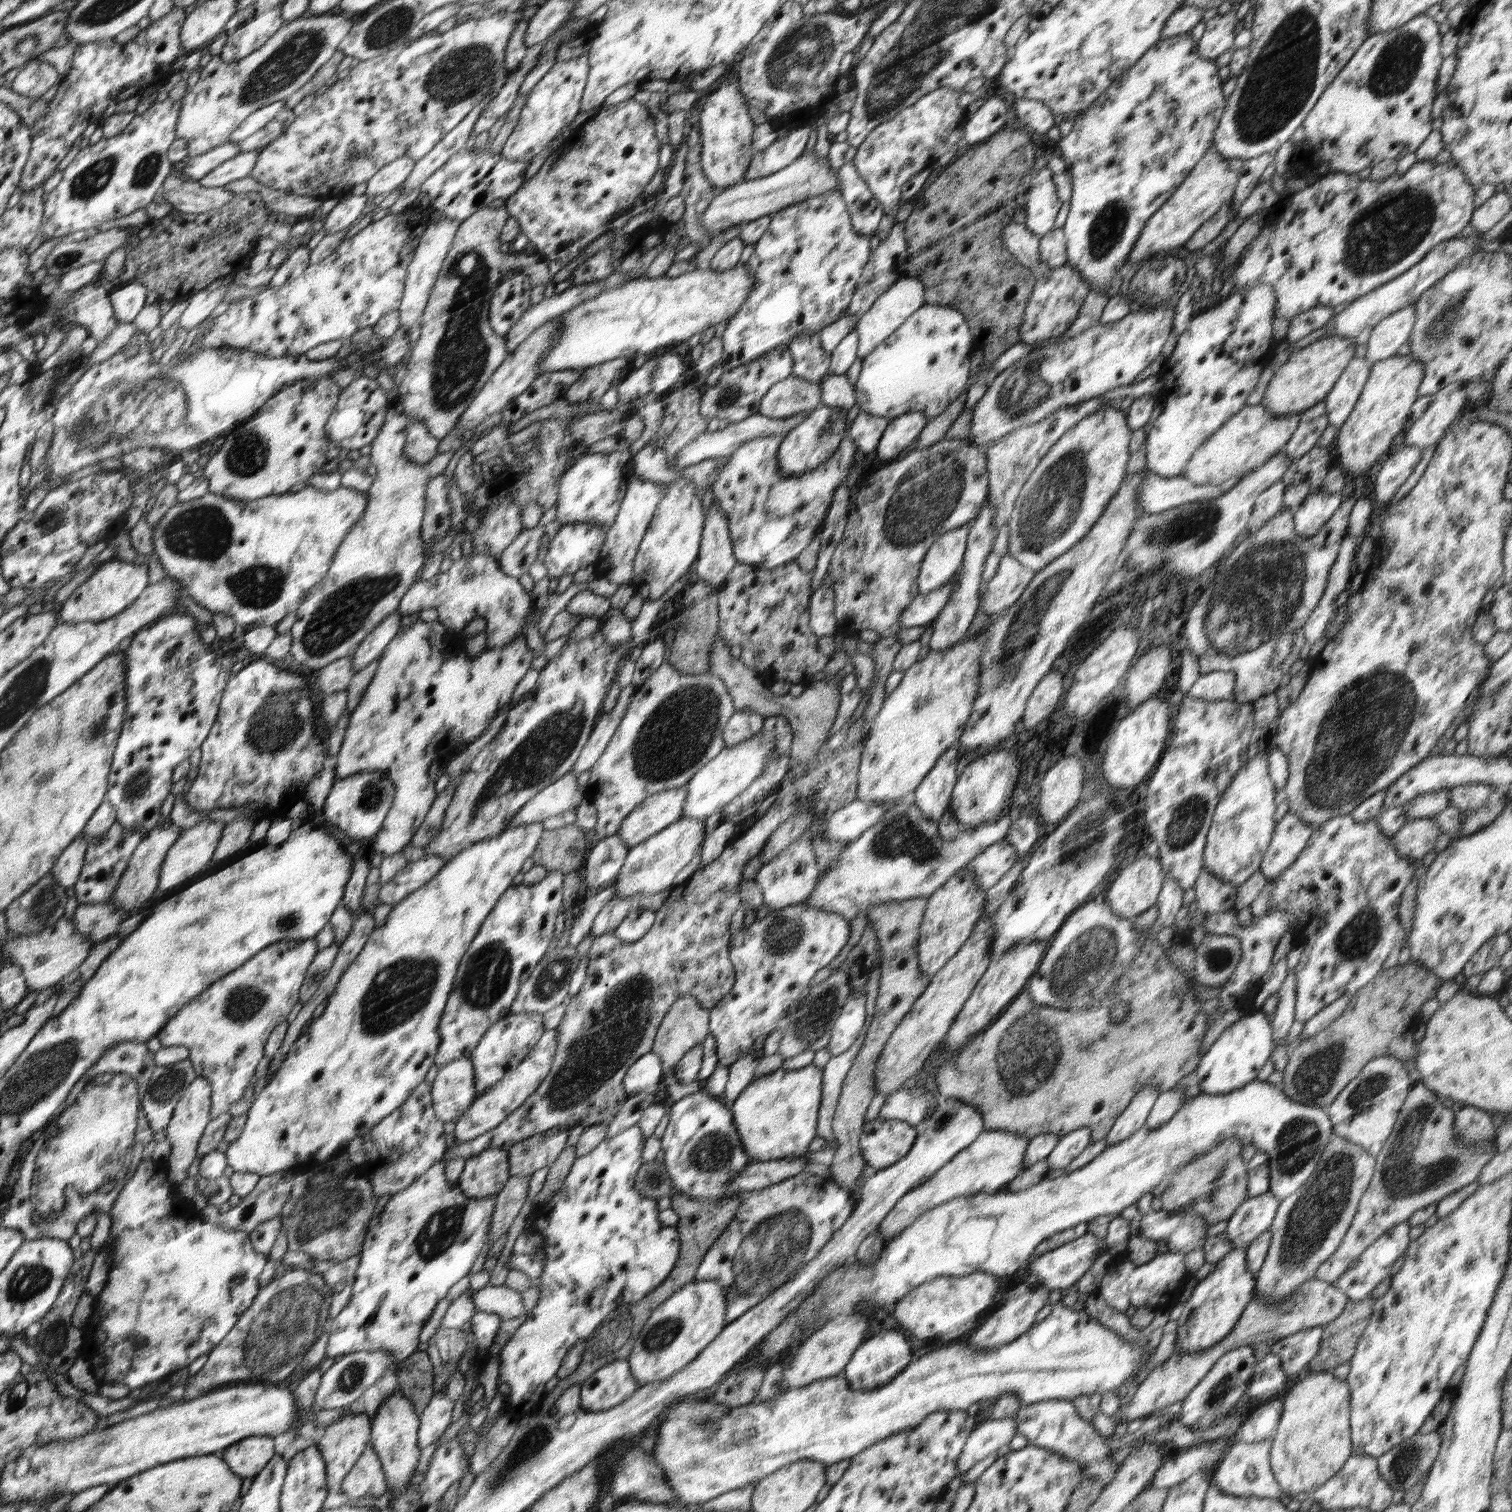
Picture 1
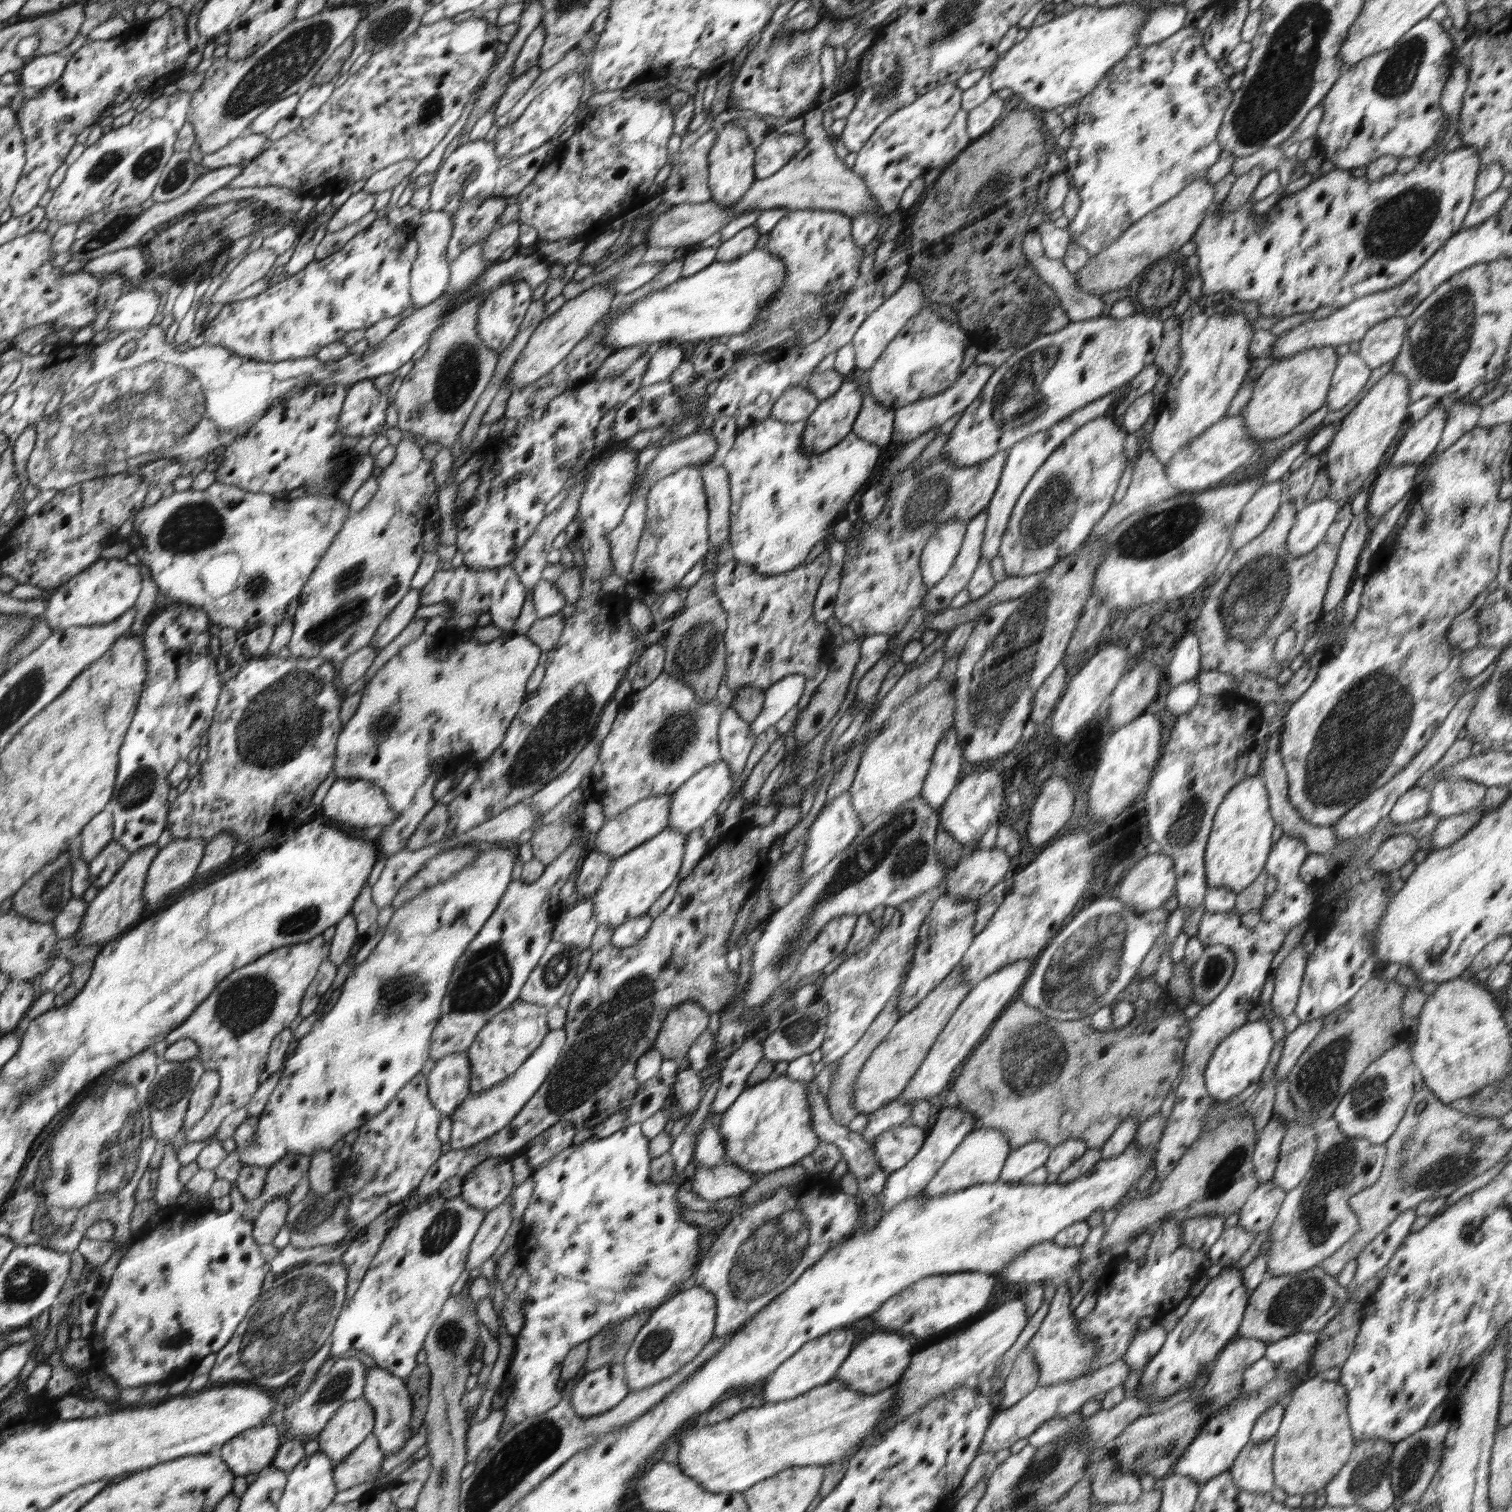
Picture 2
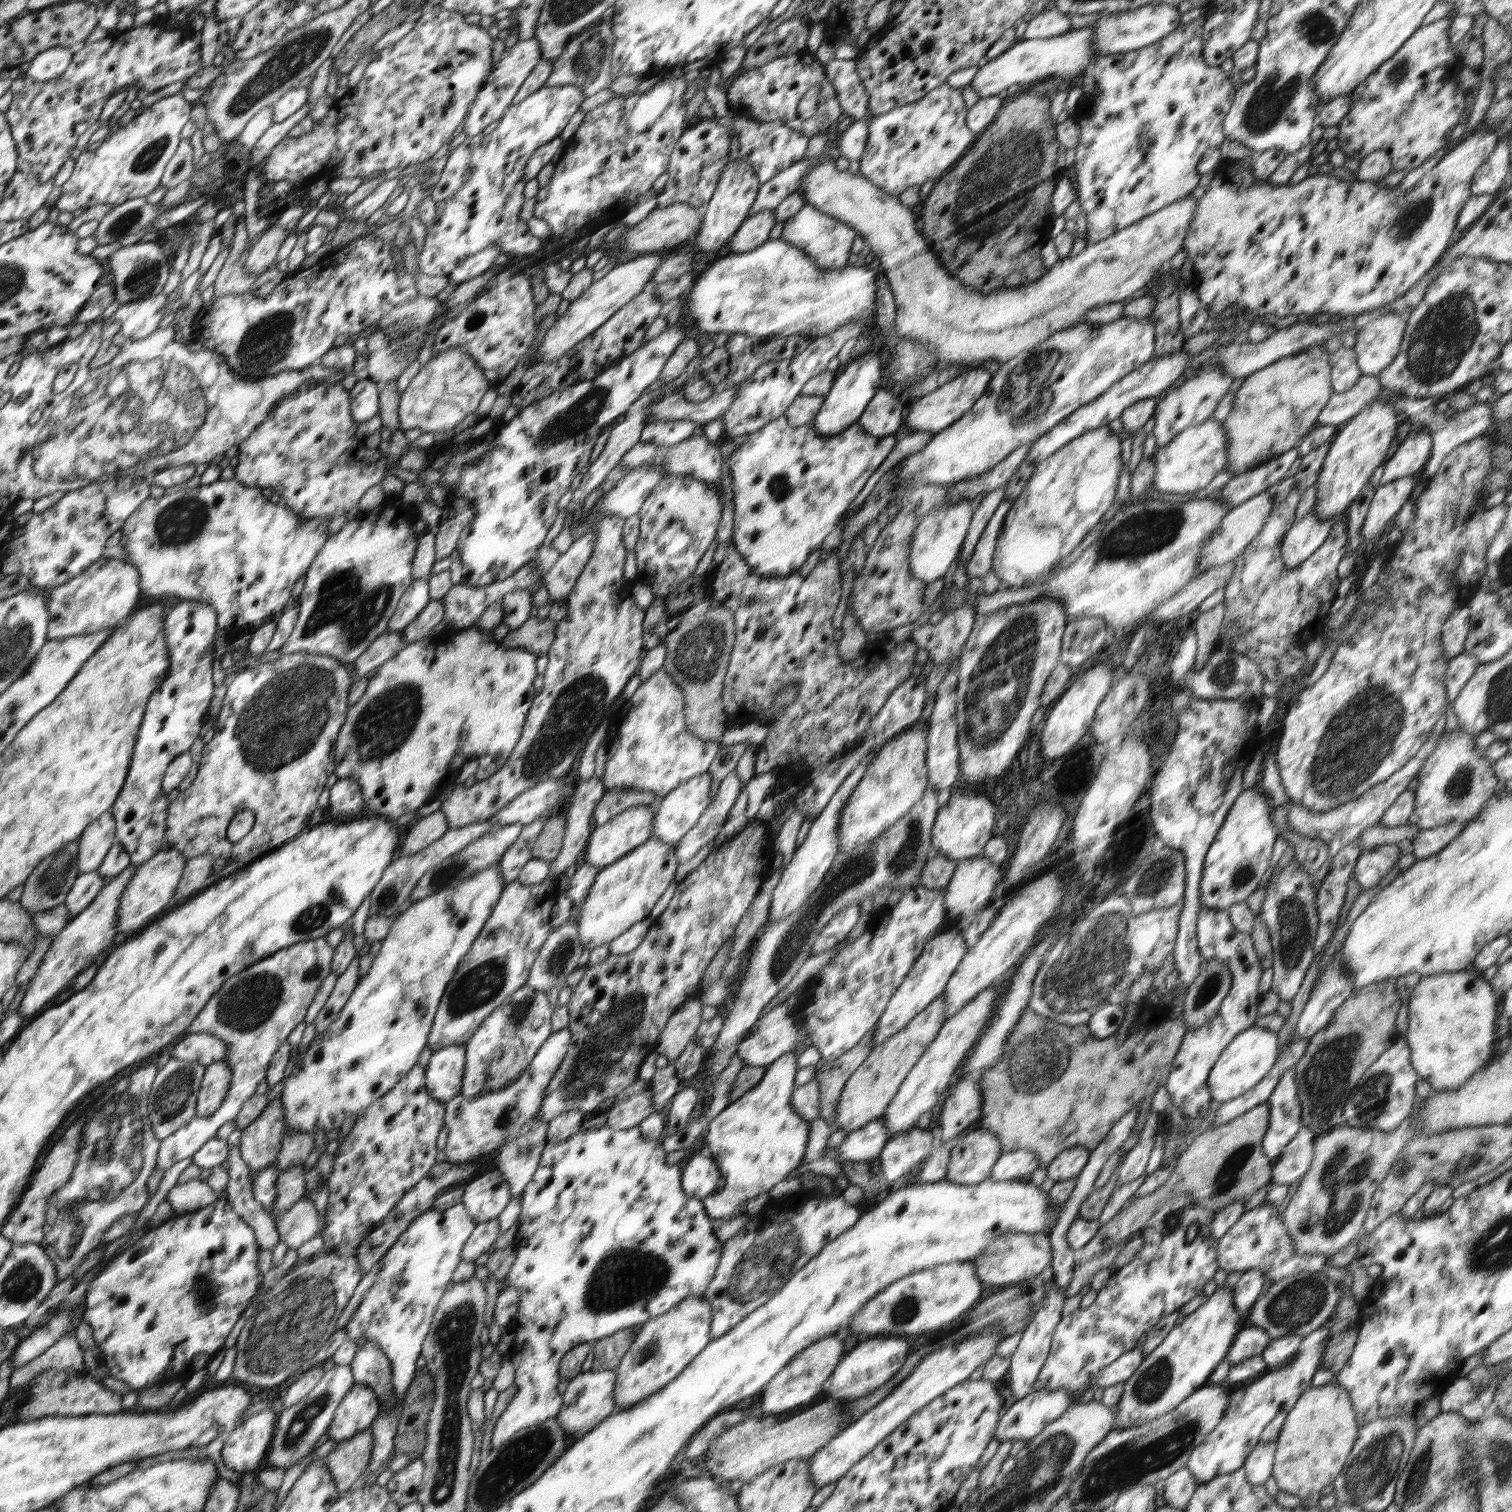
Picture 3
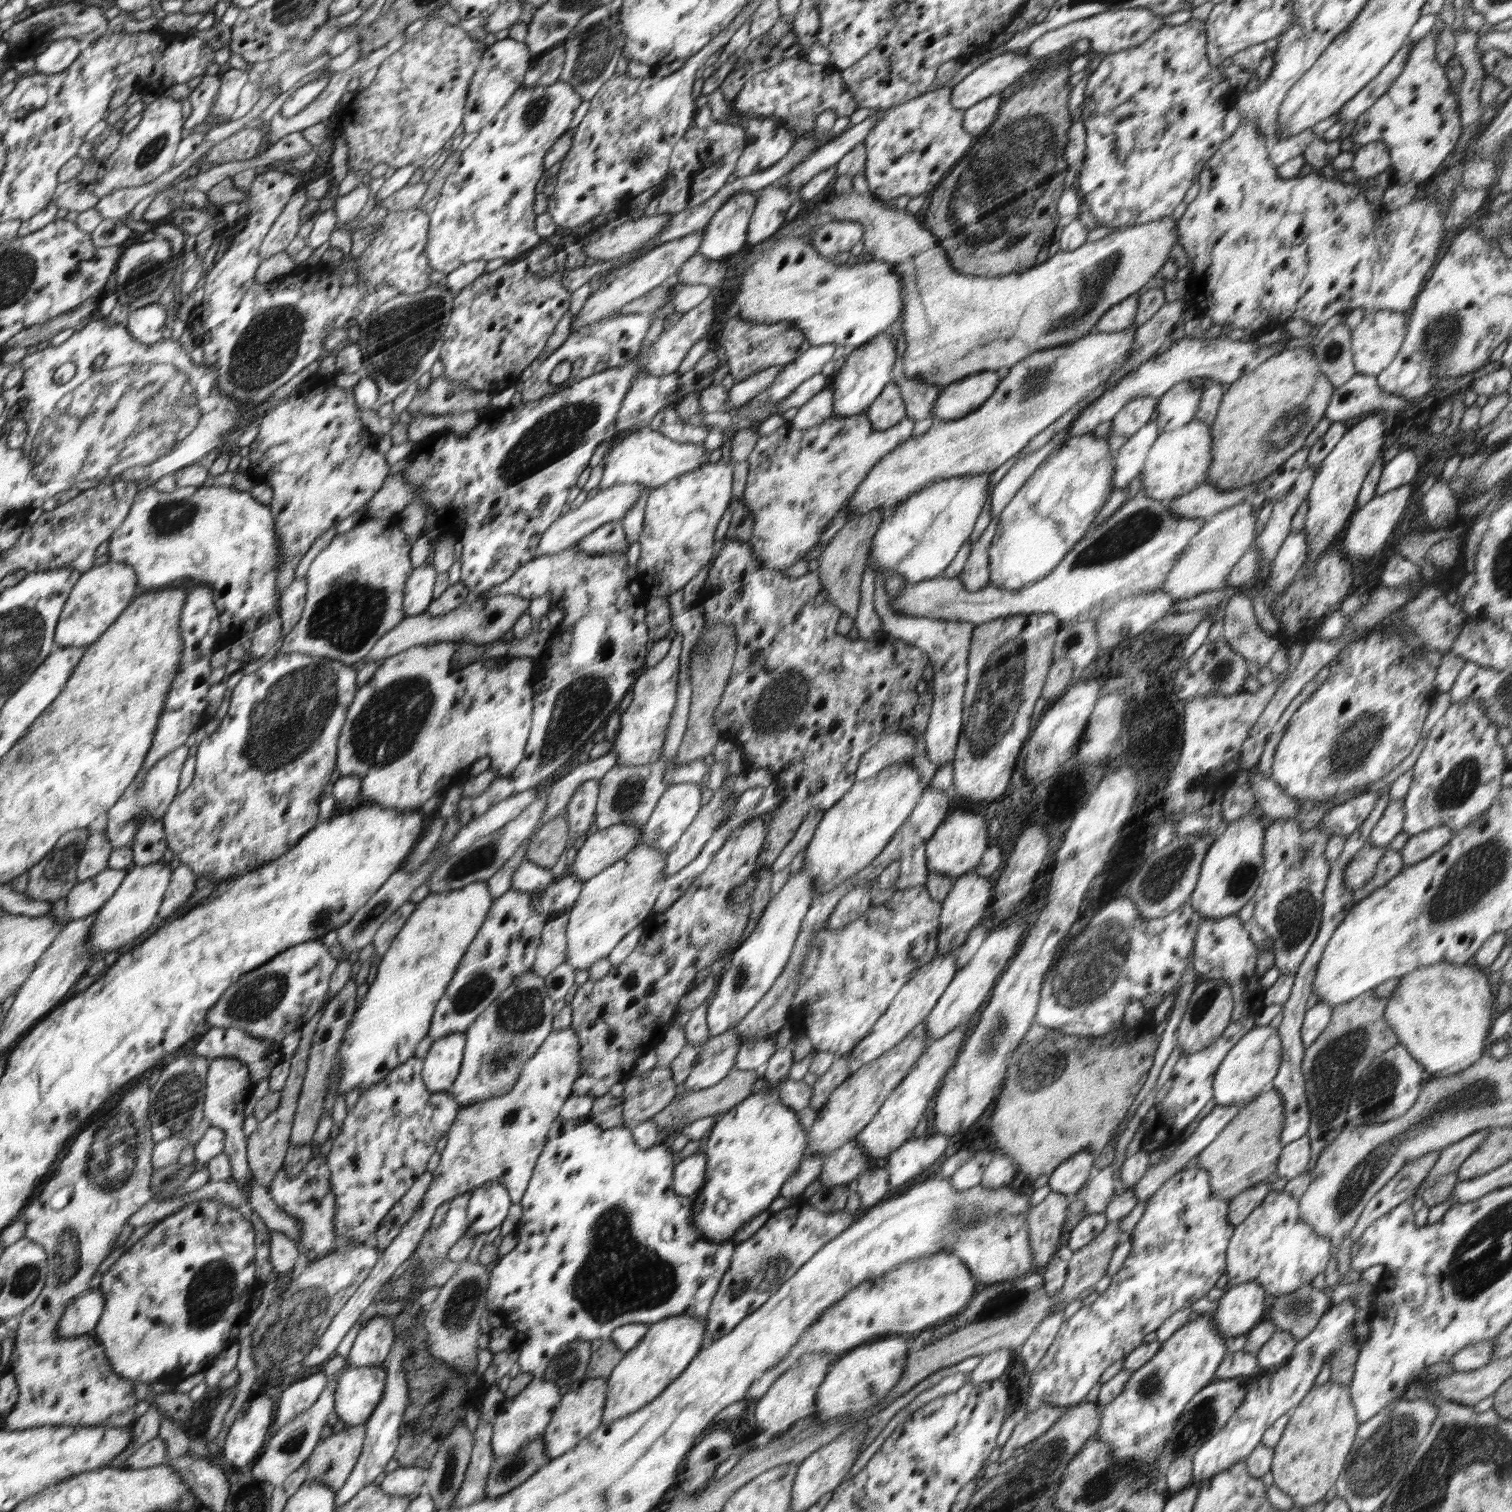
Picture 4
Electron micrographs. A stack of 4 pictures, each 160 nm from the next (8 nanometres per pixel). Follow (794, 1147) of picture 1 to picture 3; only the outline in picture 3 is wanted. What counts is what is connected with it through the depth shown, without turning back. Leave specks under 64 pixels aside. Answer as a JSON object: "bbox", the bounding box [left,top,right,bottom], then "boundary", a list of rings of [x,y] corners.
{"bbox":[704,1054,810,1220],"boundary":[[[783,1054],[767,1065],[765,1075],[752,1090],[731,1102],[709,1124],[706,1152],[717,1163],[721,1186],[704,1199],[710,1220],[738,1216],[747,1200],[768,1192],[803,1164],[810,1132],[807,1122],[791,1104],[797,1073],[797,1055]]]}

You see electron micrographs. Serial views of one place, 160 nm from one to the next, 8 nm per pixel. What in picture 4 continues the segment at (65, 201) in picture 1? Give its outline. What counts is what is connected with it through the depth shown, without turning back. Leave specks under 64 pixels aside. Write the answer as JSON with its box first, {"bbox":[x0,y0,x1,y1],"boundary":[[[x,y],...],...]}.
{"bbox":[76,95,185,199],"boundary":[[[159,95],[143,111],[139,124],[130,133],[121,136],[112,154],[105,158],[92,155],[85,161],[76,176],[79,192],[92,192],[101,199],[121,188],[148,184],[170,170],[173,167],[176,146],[185,133],[181,108],[180,101]]]}

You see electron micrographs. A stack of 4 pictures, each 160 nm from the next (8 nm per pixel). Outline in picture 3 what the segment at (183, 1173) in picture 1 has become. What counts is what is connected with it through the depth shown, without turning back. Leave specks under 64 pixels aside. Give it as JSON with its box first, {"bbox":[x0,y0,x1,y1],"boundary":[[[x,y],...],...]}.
{"bbox":[197,1060,233,1117],"boundary":[[[223,1060],[205,1067],[206,1080],[201,1080],[202,1096],[197,1096],[198,1117],[210,1116],[221,1106],[233,1078],[233,1069]]]}

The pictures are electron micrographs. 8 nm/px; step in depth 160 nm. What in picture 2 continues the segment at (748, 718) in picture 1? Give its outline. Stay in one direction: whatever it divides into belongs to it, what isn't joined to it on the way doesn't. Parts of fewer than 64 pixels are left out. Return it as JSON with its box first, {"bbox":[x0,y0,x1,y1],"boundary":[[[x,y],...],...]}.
{"bbox":[717,707,755,784],"boundary":[[[728,707],[721,716],[717,730],[719,740],[719,758],[726,761],[734,772],[735,784],[742,774],[746,759],[755,743],[751,723],[735,715],[732,707]]]}

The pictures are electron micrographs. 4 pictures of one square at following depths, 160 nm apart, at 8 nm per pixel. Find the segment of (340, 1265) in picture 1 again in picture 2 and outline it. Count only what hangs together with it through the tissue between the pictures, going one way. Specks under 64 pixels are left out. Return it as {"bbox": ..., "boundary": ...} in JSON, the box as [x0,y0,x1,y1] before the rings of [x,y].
{"bbox":[340,1203,402,1303],"boundary":[[[397,1203],[393,1207],[390,1207],[388,1211],[384,1211],[381,1215],[378,1215],[372,1223],[366,1226],[365,1233],[360,1237],[352,1239],[346,1252],[341,1254],[340,1261],[348,1268],[346,1303],[358,1290],[360,1281],[370,1266],[369,1262],[379,1251],[388,1229],[397,1223],[396,1219],[399,1217],[402,1207],[401,1203]]]}

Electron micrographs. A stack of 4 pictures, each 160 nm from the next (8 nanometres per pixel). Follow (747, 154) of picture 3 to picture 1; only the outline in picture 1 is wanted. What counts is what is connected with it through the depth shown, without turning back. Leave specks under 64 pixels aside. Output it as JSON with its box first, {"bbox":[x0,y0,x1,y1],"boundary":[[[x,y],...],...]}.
{"bbox":[745,125,811,181],"boundary":[[[809,125],[791,129],[786,137],[776,139],[762,152],[754,154],[745,172],[745,181],[770,176],[792,164],[794,159],[803,154],[811,129]]]}

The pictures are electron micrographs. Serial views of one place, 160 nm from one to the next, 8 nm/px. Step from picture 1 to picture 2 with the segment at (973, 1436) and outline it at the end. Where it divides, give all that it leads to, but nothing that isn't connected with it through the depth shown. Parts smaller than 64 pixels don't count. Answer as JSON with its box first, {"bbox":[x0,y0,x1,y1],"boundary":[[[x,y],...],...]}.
{"bbox":[979,1360,1132,1454],"boundary":[[[1120,1360],[1074,1381],[1060,1383],[1046,1388],[1037,1387],[1022,1399],[1022,1401],[1014,1404],[1014,1406],[996,1412],[992,1418],[992,1422],[990,1422],[986,1432],[983,1434],[979,1446],[979,1454],[984,1452],[996,1453],[1003,1448],[1010,1448],[1020,1438],[1028,1438],[1042,1423],[1046,1423],[1048,1420],[1054,1420],[1056,1416],[1058,1418],[1066,1418],[1068,1414],[1074,1414],[1081,1409],[1084,1403],[1093,1398],[1100,1398],[1110,1389],[1122,1384],[1128,1378],[1128,1374],[1132,1372],[1132,1369]]]}

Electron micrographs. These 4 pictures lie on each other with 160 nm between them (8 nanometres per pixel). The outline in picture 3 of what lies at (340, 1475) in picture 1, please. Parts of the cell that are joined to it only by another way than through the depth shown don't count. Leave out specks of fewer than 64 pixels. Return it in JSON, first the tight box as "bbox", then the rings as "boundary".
{"bbox":[327,1384,380,1443],"boundary":[[[354,1384],[336,1409],[327,1436],[336,1443],[350,1440],[358,1432],[372,1426],[380,1411],[378,1394],[368,1385]]]}

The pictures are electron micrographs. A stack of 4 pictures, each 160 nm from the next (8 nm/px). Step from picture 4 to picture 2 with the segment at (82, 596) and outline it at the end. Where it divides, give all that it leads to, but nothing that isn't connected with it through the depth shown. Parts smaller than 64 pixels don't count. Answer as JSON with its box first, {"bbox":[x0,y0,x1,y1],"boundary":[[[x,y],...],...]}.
{"bbox":[9,558,142,632],"boundary":[[[103,558],[58,587],[42,589],[18,582],[9,596],[18,600],[41,598],[44,602],[48,602],[42,617],[47,620],[54,632],[68,627],[89,627],[116,620],[134,607],[134,602],[140,594],[140,584],[142,576],[137,565],[130,565],[125,559]]]}

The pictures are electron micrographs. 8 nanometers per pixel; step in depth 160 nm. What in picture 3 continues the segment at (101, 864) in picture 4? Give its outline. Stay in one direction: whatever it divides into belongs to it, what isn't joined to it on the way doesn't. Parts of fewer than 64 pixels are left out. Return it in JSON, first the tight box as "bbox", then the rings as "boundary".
{"bbox":[77,812,116,873],"boundary":[[[104,812],[86,826],[77,839],[77,868],[80,873],[94,872],[100,868],[110,847],[116,842],[115,836],[115,820],[111,812]]]}

